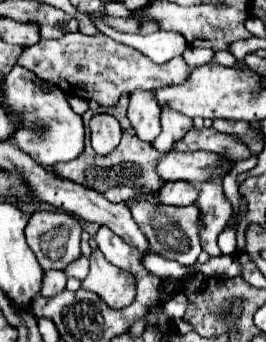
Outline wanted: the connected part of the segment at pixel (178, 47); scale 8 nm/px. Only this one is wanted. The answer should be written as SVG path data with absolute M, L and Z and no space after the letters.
M155 31L151 35L131 35L131 33L117 33L115 41L131 45L145 53L155 63L167 63L173 57L183 55L183 51L189 47L189 43L183 39L183 35L171 33L171 31Z

